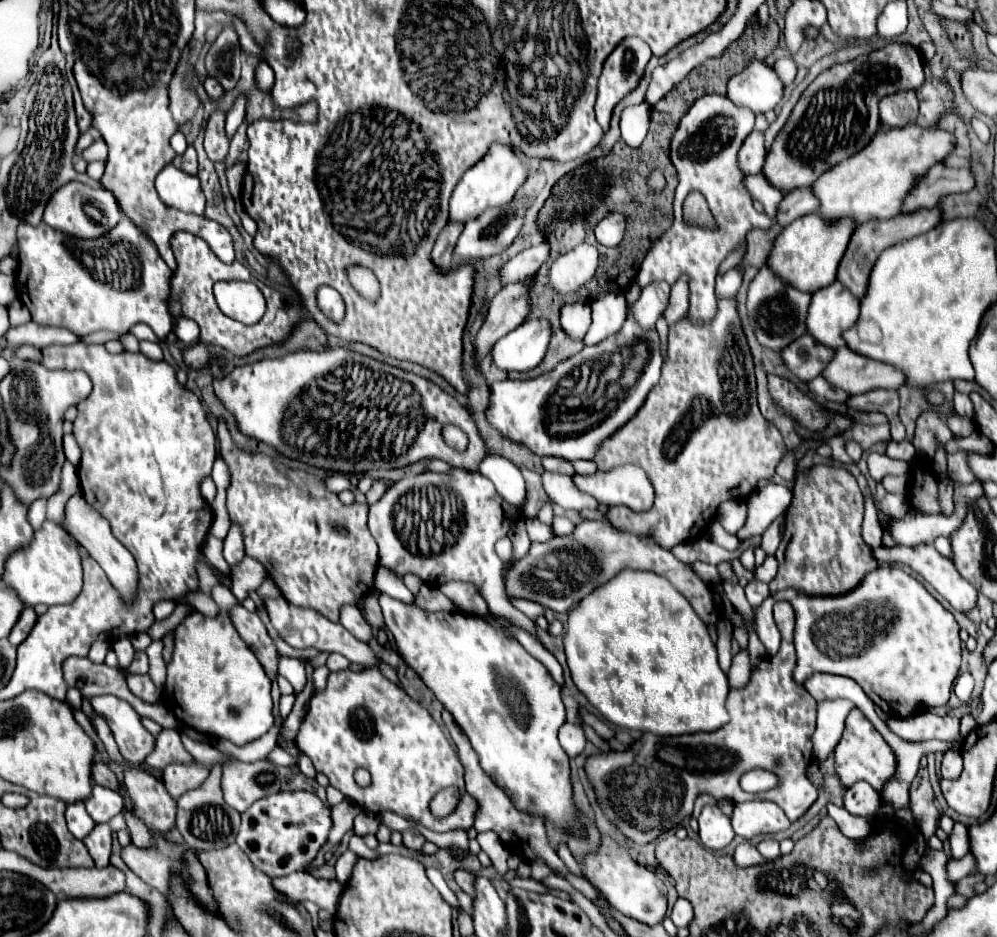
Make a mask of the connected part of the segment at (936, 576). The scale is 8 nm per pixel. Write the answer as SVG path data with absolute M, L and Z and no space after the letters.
M918 544L918 546L912 546L912 548L910 548L910 546L876 548L876 550L873 550L873 556L876 560L888 562L888 564L892 564L892 562L908 564L908 566L910 566L912 570L916 570L940 596L944 596L944 598L954 606L954 610L966 612L966 610L972 610L974 604L976 604L976 594L978 594L978 590L958 574L958 570L956 570L956 566L952 564L950 558L942 556L942 554L940 554L934 546L930 546L930 544Z

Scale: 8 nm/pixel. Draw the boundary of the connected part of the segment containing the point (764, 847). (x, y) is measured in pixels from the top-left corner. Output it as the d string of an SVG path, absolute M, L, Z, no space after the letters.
M766 838L766 840L762 840L758 846L758 852L766 858L766 860L772 860L772 858L776 858L776 856L780 856L780 850L778 850L778 842L774 840L774 838Z

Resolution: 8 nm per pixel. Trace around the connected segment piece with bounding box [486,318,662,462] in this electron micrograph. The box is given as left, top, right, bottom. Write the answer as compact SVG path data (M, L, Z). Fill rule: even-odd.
M630 318L620 334L606 340L606 350L610 356L620 356L620 370L616 374L612 374L612 370L604 370L598 386L580 386L580 382L574 378L574 370L580 366L582 354L560 362L554 370L534 380L494 382L490 386L490 404L486 408L488 424L504 438L526 446L538 456L560 456L570 462L594 460L600 446L640 412L648 392L660 380L662 366L656 330L638 330ZM636 344L640 344L640 360L636 360L632 352ZM626 348L628 356L624 354Z

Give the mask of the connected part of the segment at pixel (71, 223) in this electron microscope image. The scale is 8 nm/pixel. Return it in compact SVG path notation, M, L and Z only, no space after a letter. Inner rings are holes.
M68 182L66 186L62 186L62 190L54 192L54 198L50 198L50 202L46 204L46 210L44 210L44 222L48 226L52 226L54 230L64 232L68 236L82 238L82 240L104 236L108 230L112 230L120 222L120 218L122 216L118 210L118 202L112 192L94 190L82 182Z

